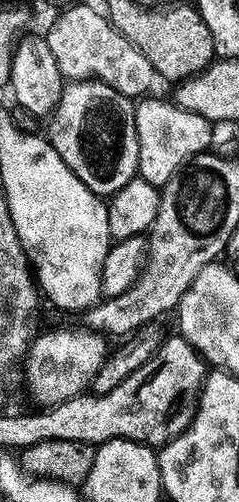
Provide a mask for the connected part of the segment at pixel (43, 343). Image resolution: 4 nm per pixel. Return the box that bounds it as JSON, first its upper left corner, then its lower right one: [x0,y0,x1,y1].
[27,329,109,409]

